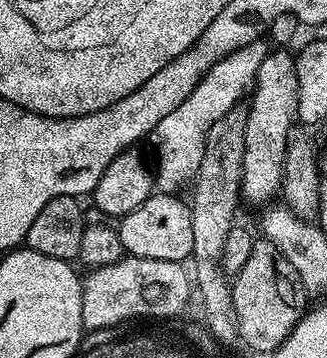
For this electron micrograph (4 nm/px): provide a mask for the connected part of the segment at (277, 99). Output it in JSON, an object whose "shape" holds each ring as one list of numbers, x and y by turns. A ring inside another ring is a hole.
{"shape":[[268,52,256,72,251,97,252,103,247,106,249,119,246,122,242,193,252,201,268,201,272,196,277,196,286,155,286,139,297,120,298,71,291,52]]}

